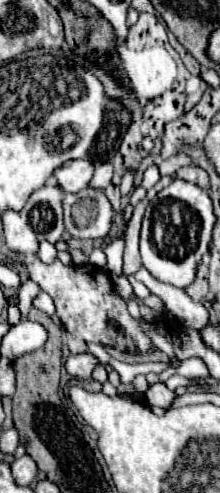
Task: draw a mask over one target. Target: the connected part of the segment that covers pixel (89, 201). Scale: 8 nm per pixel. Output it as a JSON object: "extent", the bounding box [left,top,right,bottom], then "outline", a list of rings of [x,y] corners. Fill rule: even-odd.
{"extent":[62,187,116,239],"outline":[[[86,187],[78,193],[66,193],[62,203],[64,203],[64,225],[72,237],[76,237],[76,239],[104,239],[110,233],[116,213],[102,189]]]}

